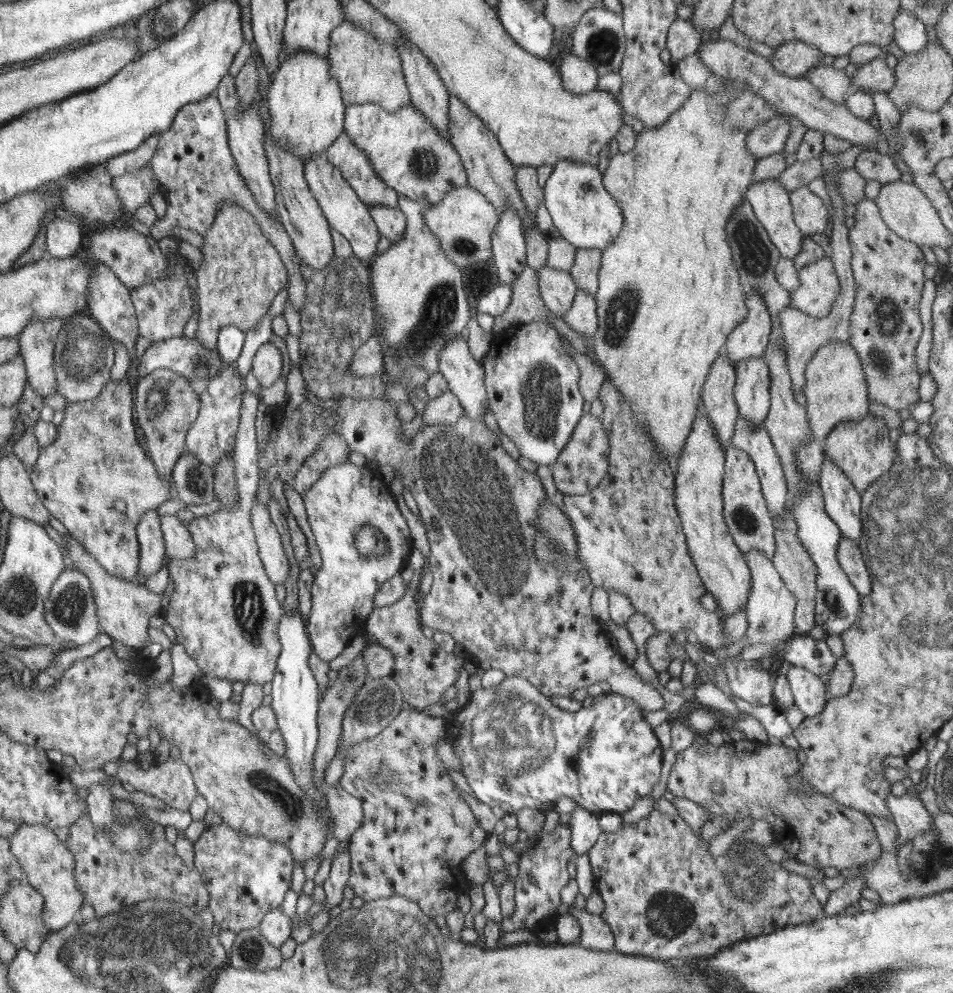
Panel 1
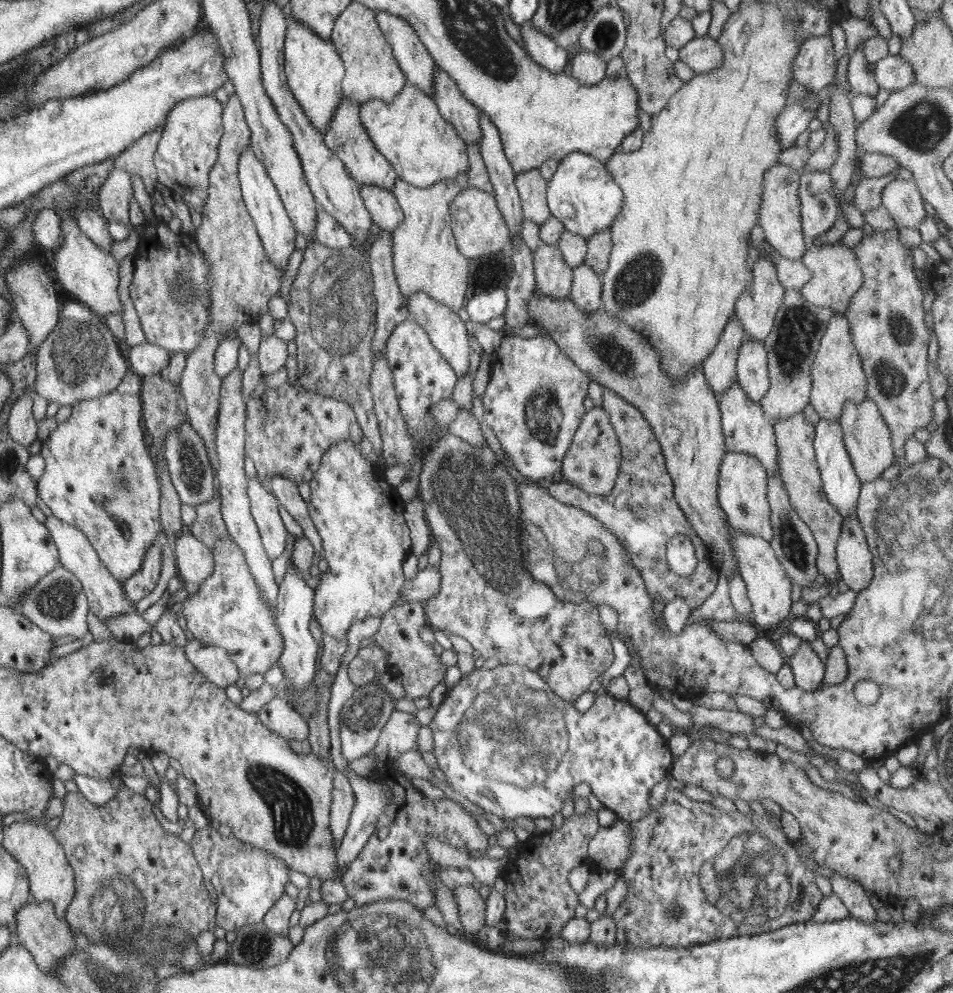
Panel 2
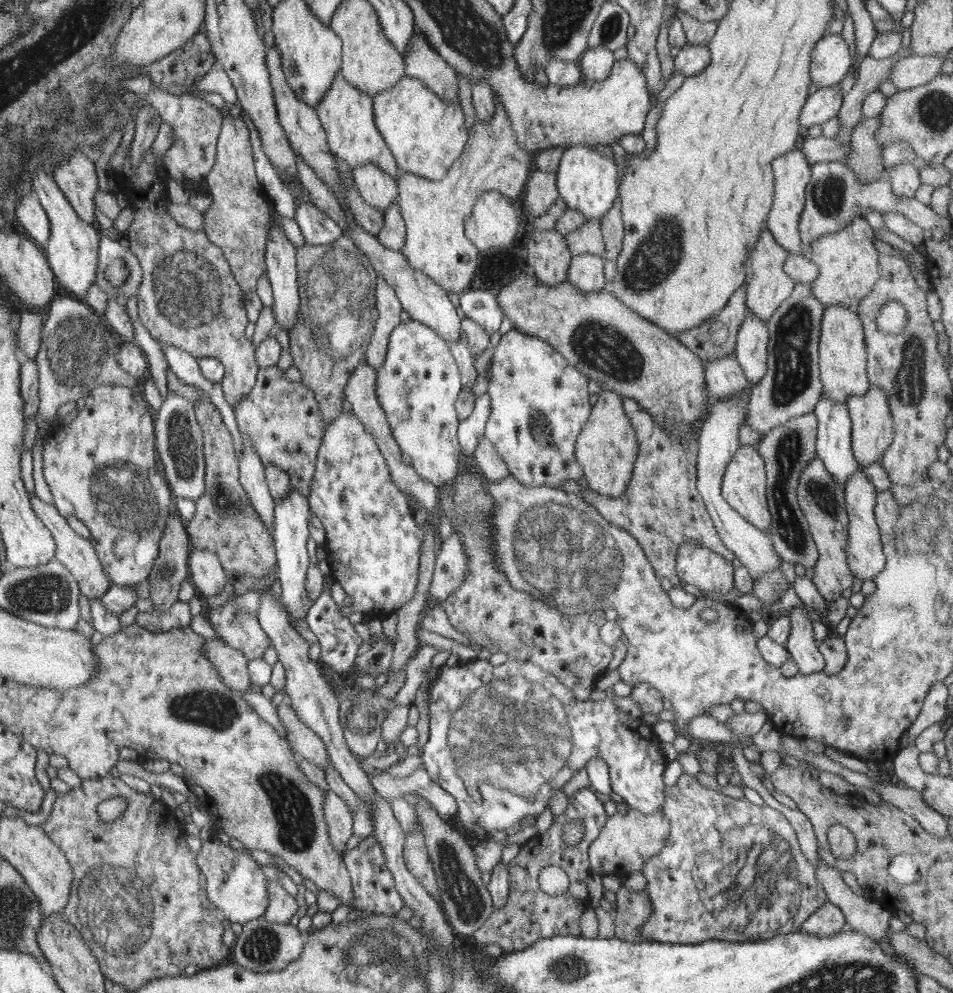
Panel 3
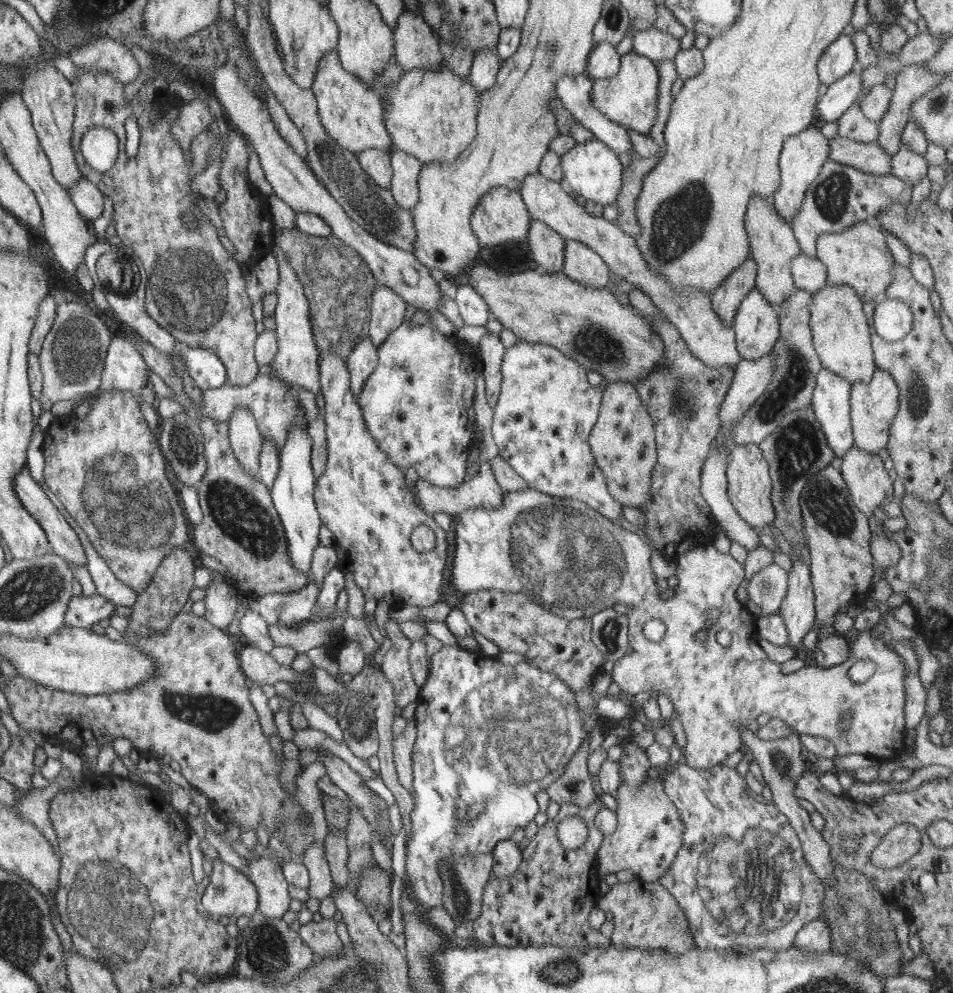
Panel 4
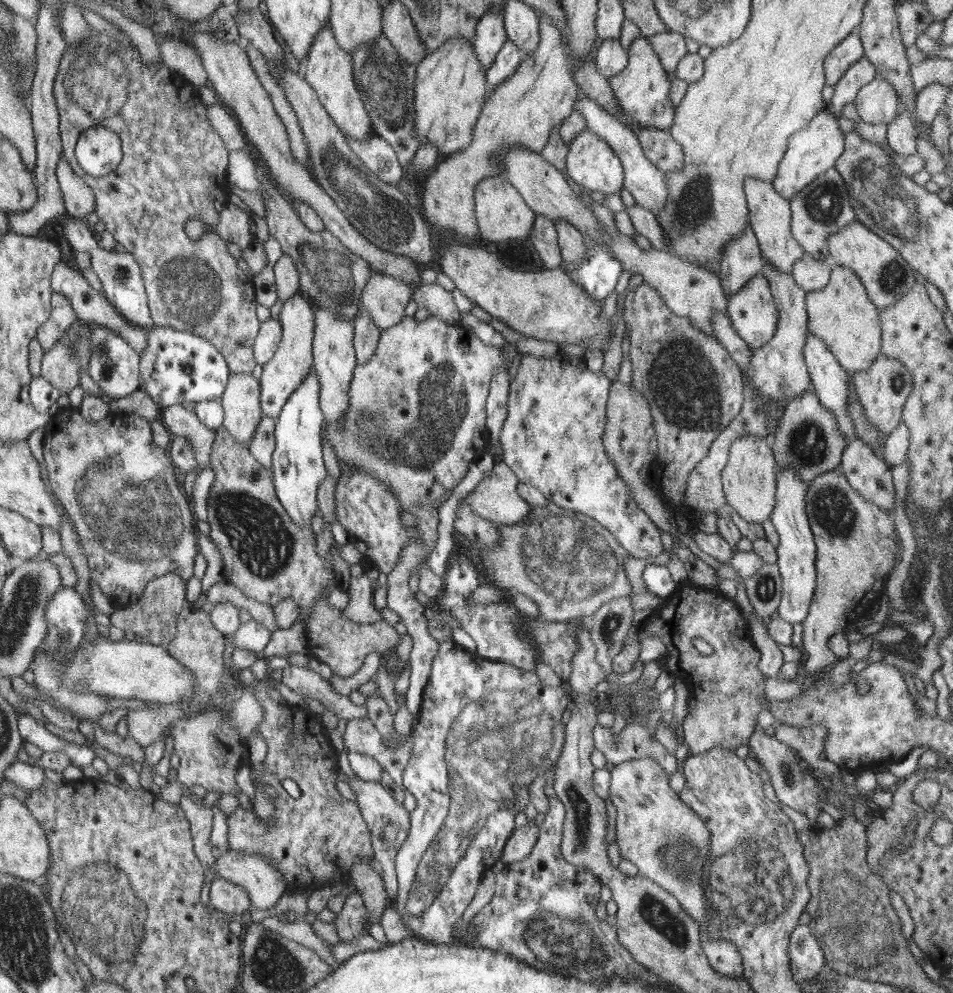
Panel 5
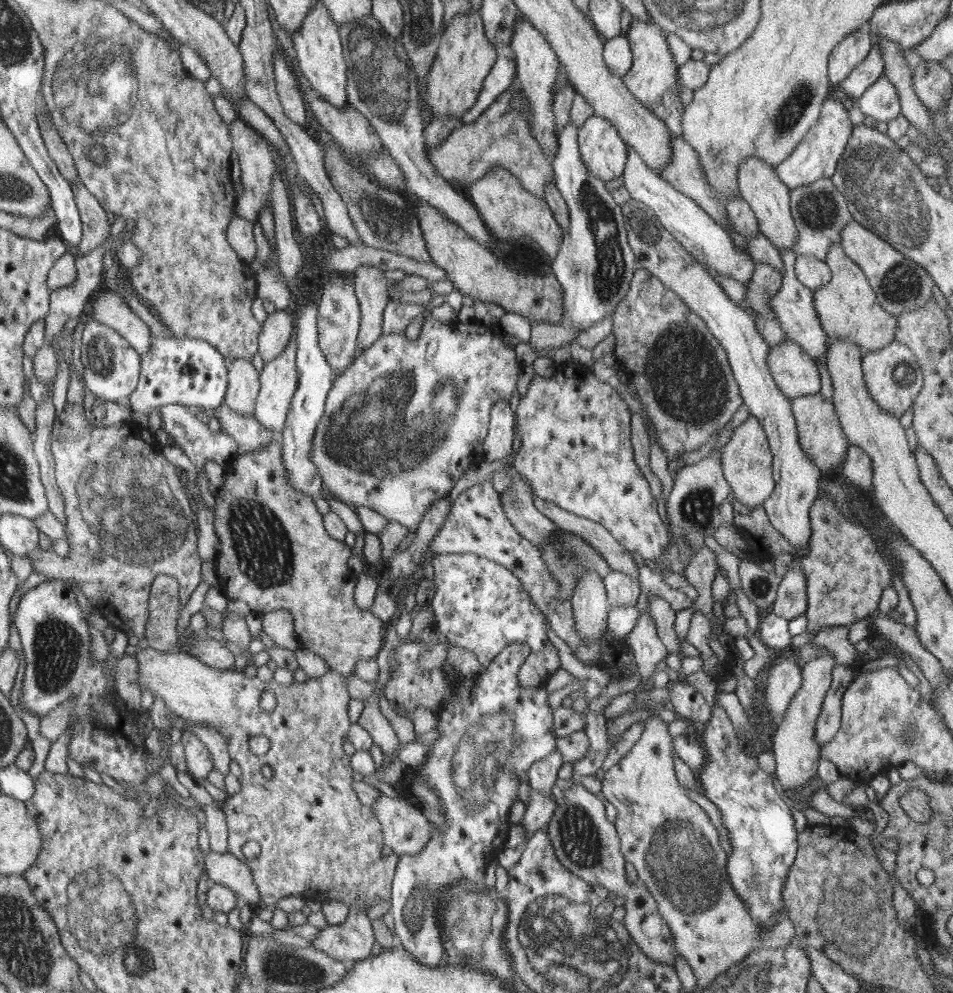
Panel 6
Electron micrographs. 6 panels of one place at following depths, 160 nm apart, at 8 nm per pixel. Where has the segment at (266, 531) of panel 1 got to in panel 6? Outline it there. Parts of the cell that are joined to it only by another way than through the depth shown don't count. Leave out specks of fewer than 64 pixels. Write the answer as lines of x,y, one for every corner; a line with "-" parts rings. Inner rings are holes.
234,359
230,363
230,387
224,404
241,415
252,415
261,384
258,372
246,361

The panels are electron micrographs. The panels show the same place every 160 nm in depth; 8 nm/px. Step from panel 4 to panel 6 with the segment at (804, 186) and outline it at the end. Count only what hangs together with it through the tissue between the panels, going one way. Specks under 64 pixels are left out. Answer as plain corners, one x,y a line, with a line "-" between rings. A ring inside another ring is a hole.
827,99
818,120
808,129
792,154
775,166
780,180
788,185
789,189
795,189
812,184
818,179
831,177
835,173
837,162
846,150
845,146
852,136
853,127
844,104
838,100

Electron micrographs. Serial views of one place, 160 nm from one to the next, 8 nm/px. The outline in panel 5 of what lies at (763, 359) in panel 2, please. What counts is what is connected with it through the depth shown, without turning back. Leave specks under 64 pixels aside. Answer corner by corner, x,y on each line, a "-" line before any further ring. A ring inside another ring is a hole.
760,272
754,278
751,278
736,294
731,296
727,304
727,310
732,328
736,334
748,344
750,350
755,351
764,347
776,333
779,313
774,304
774,297
771,293
769,280

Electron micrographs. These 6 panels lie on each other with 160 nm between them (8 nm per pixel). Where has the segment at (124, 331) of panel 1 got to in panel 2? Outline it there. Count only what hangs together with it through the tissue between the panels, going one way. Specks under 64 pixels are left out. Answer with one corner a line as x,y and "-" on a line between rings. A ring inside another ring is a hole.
62,209
54,211
61,222
61,243
54,252
54,272
58,284
68,297
88,304
88,308
97,315
104,316
105,319
114,314
122,316
124,308
118,296
118,263
110,252
100,248
87,233
82,231
74,216
63,212

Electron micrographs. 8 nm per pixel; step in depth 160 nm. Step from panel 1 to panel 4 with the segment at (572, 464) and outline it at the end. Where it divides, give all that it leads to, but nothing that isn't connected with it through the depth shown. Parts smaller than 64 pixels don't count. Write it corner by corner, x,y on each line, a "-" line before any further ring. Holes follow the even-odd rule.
607,384
599,415
588,439
598,468
605,474
609,493
623,506
643,506
651,500
652,473
657,464
654,421
633,384

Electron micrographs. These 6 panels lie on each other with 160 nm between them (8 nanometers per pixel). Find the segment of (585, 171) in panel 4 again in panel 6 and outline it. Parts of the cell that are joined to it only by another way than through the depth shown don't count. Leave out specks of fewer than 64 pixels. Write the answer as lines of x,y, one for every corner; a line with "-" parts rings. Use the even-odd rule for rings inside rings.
589,116
579,128
577,141
582,160
594,176
610,182
623,174
627,144
608,120

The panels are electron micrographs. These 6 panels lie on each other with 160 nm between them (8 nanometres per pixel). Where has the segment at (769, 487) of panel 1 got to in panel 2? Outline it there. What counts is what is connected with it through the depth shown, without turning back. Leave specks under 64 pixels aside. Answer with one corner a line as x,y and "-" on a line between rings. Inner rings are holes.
736,380
736,384
729,386
718,401
727,451
755,456
762,463
768,476
774,476
777,473
775,468
778,467
779,454
774,422
767,418
761,404
748,398
744,389
738,384
738,380

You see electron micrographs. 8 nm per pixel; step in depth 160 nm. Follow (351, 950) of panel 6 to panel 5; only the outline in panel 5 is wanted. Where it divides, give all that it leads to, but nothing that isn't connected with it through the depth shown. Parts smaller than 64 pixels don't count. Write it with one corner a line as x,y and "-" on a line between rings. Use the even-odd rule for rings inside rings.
353,891
347,896
335,920
336,934
340,937
341,942
350,942
364,935
366,920
368,920
368,912
361,892

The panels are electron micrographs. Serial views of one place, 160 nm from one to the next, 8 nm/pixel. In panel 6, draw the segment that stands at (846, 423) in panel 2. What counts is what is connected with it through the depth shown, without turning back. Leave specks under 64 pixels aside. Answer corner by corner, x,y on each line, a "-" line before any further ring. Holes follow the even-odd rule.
892,342
881,350
863,354
862,373
864,384
868,387
872,398
881,409
888,411
899,419
912,404
923,387
923,372
916,360
916,355
904,344

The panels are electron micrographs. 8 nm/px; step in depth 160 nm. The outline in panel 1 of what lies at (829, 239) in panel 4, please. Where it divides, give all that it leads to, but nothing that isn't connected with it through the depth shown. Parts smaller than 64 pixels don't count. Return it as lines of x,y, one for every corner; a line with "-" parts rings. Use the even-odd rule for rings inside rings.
824,256
799,270
799,287
790,293
796,310
824,318
842,295
841,282
830,257

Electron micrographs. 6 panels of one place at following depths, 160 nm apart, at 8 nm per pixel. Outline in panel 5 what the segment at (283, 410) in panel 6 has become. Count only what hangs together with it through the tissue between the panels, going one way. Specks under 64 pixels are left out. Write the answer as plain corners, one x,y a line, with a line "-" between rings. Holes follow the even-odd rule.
301,292
283,304
279,315
279,322
283,326
282,343
275,357
263,367
259,381
263,415
276,420
290,396
299,390
311,374
314,366
315,311
314,305

